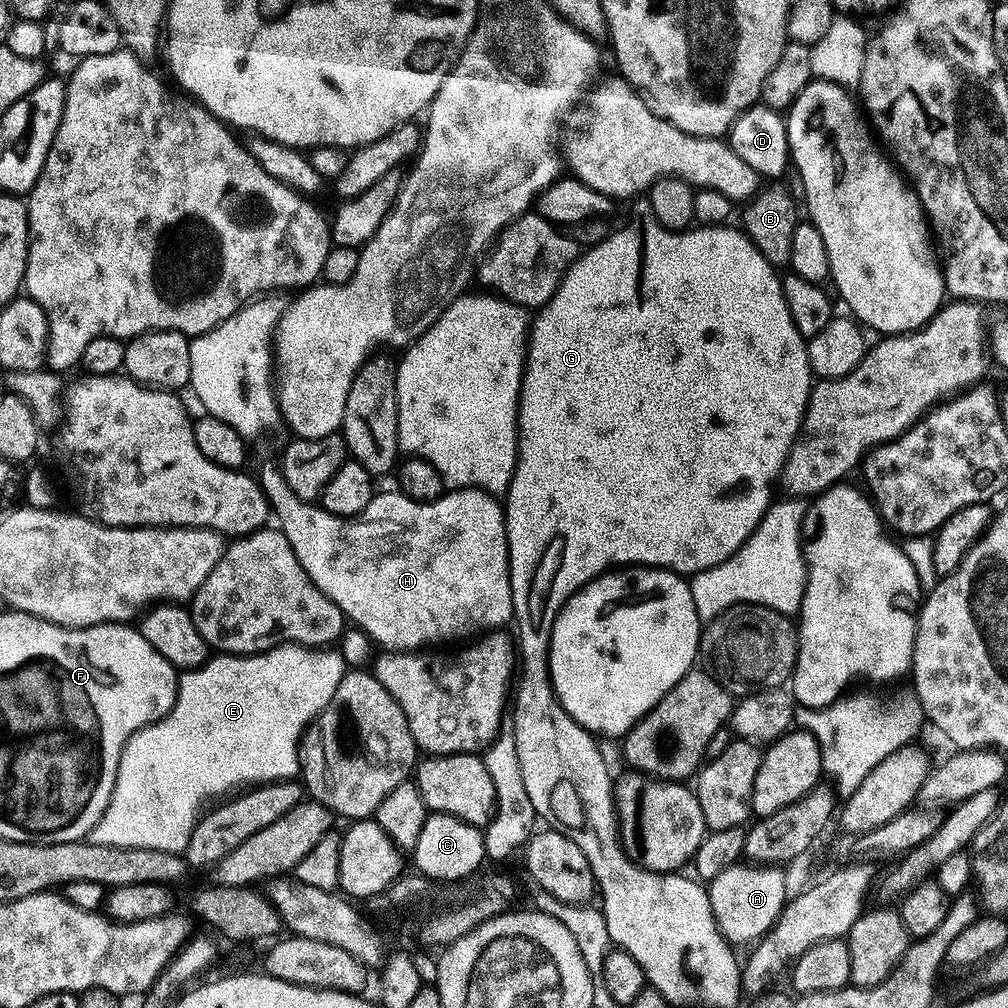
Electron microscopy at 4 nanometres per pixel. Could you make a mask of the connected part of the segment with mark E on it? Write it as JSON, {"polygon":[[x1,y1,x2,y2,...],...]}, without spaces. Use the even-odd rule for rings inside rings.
{"polygon":[[290,644,282,648,274,648,270,652,264,652,260,656,225,656,223,654,213,655,212,659,208,661,208,663,204,664,198,670,194,670,193,672,185,672,180,676,180,693,178,694,178,698,176,699,176,705,174,706,174,710,167,716,164,720,159,720,157,724,152,724,148,728,142,729,140,732,134,733,131,738,128,740,127,746,124,748,124,753,122,754,122,758,120,759,120,765,117,768,117,772,115,774,115,779,120,782,120,800,111,800,110,806,107,808,107,814,112,814,112,812,118,812,118,835,121,847,123,848,149,848,150,850,158,850,159,852,175,852,177,854,184,854,188,851,188,843,190,842,190,838,192,837,192,831,196,828,198,823,198,817,201,815,200,808,204,804,204,800,212,800,215,796,222,796,226,792,230,791,231,788,236,788,239,784,248,784,244,786,252,786,255,784,268,785,271,782,292,782,297,779,296,775,300,772,300,739,304,736,304,731,308,728,308,723,319,721,320,716,326,710,326,706,330,706,330,698,334,698,334,694,338,694,338,686,342,686,342,678,346,673,350,671,350,668,347,664,344,663,344,659,341,656,341,653,336,650,317,650,314,648,306,648,299,644],[288,658,300,658,300,660,304,660,304,662,308,662,308,666,306,668,302,668,302,670,298,670,296,672,296,676,294,676,294,672,292,672,292,664,290,664,290,660]]}

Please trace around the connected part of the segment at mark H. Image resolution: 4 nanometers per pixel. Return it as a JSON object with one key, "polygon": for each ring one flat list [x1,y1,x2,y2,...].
{"polygon":[[274,463,264,464,258,473,260,489,268,495,268,503,272,505,275,519,280,519,279,531,283,532,285,538,290,542,298,562,302,562,302,570,330,598,344,611,345,617,352,620,357,629,360,629,371,637,381,649,388,652,415,652,427,649,427,644,444,644,447,640,464,640,479,637,481,634,491,633,493,630,503,629,503,624,511,625,514,620,514,594,512,593,512,575,510,574,510,558,508,557,508,517,506,508,497,497,488,492,480,492,476,488,462,488,449,491,447,494,435,500,432,504,419,504,410,498,406,498,398,490,373,495,370,506,357,516,335,516,327,512,322,506,308,503,298,498,294,490,284,480,281,469]]}

